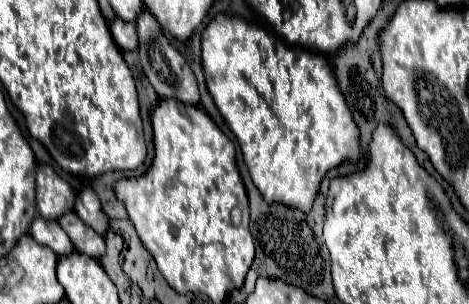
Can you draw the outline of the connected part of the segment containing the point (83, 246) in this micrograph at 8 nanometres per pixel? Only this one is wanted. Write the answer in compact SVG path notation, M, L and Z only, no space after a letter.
M66 213L62 215L62 219L58 219L60 227L66 231L66 235L70 237L70 241L74 243L76 251L82 255L88 255L92 259L98 259L106 253L106 245L104 245L104 237L94 233L88 225L84 225L76 213Z

